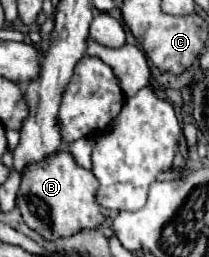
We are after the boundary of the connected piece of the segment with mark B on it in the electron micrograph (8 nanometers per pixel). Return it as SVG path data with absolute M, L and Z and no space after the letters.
M59 150L41 162L25 166L17 192L17 206L29 228L37 230L45 240L55 240L59 236L71 236L81 228L95 228L101 224L101 206L95 202L97 188L99 182L93 172L81 168L69 150Z

